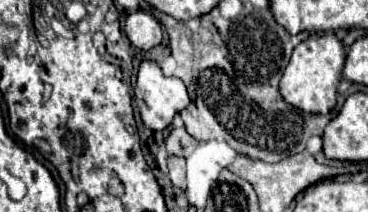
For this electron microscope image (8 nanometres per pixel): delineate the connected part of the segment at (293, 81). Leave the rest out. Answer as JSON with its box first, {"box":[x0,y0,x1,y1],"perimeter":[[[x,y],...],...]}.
{"box":[280,32,346,114],"perimeter":[[[326,32],[316,38],[308,38],[300,42],[292,52],[292,58],[280,80],[280,94],[284,96],[286,102],[290,102],[292,106],[304,112],[328,114],[336,106],[336,96],[338,96],[336,88],[342,80],[344,60],[346,60],[346,48],[336,38],[334,32]]]}

